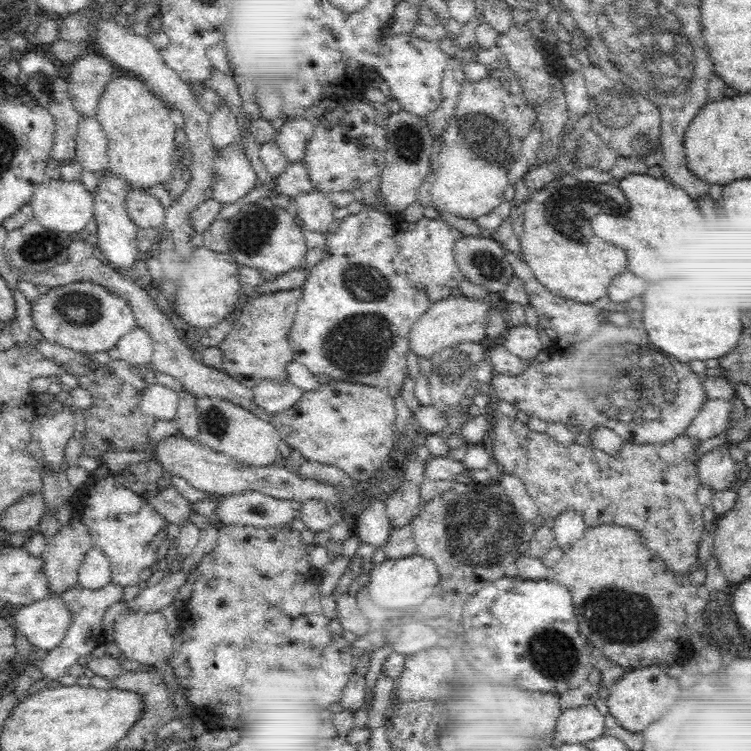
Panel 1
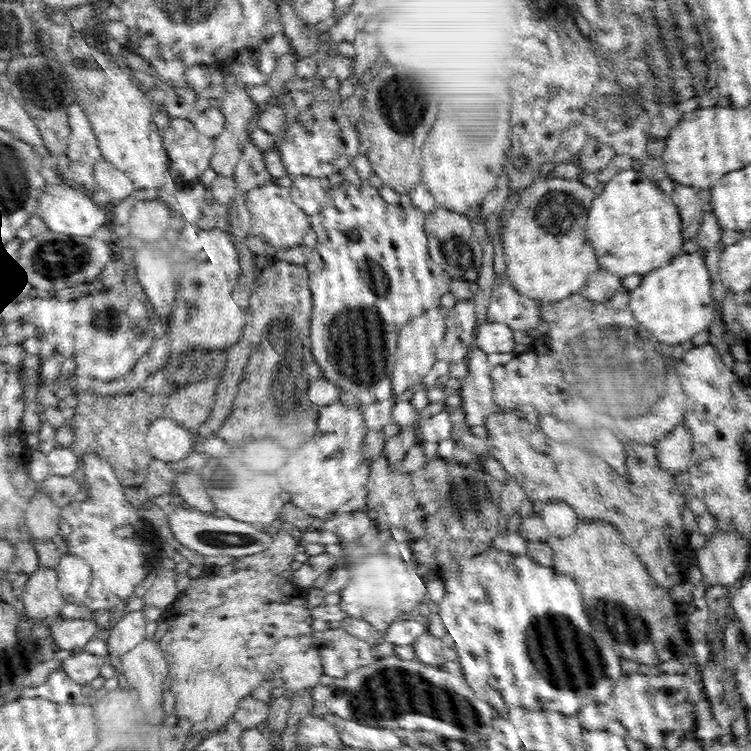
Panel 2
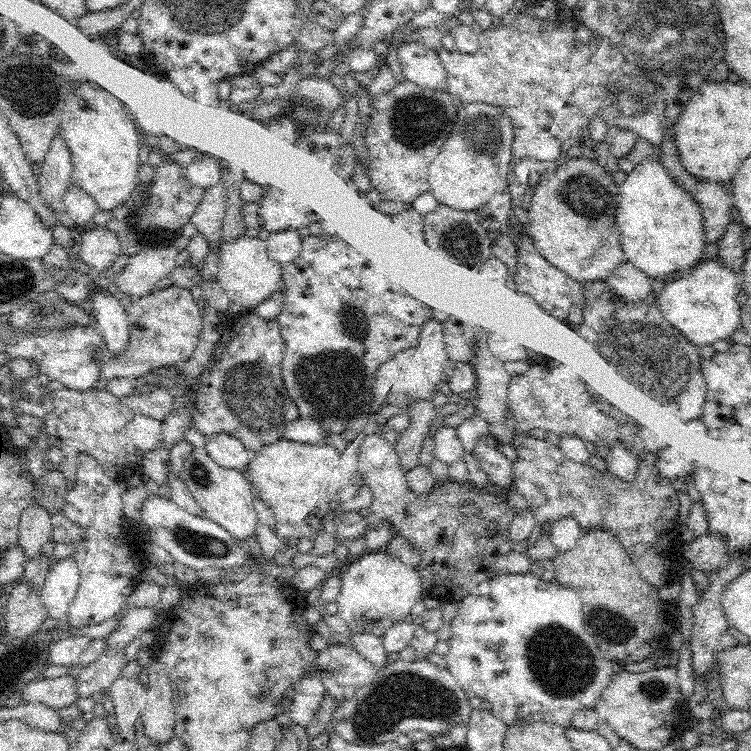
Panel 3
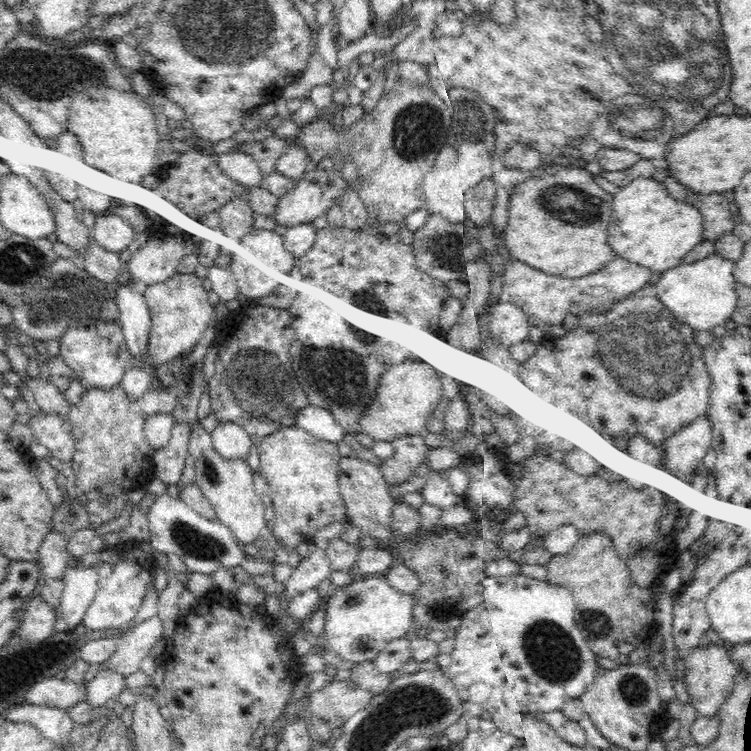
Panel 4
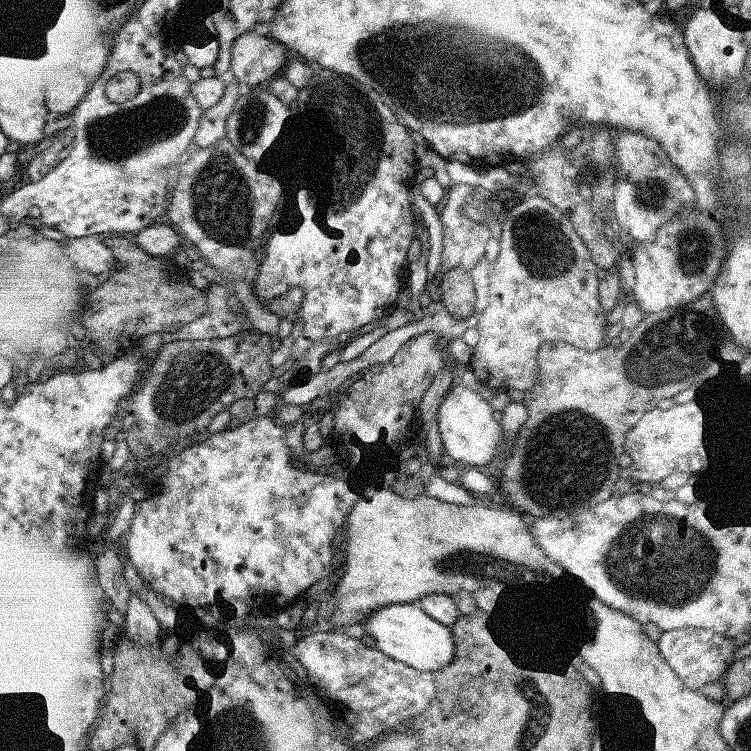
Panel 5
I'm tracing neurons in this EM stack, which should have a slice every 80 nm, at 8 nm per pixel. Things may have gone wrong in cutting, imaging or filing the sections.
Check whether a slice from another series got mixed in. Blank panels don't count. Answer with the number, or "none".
5

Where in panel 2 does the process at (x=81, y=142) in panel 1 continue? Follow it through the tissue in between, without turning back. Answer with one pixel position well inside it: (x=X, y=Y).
(x=108, y=176)

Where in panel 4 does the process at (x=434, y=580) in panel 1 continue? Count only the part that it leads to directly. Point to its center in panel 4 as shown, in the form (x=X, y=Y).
(x=364, y=617)

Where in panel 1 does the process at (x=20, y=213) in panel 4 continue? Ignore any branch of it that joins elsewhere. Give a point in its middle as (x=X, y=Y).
(x=67, y=207)

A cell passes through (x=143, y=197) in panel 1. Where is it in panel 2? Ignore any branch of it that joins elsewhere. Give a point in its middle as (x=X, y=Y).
(x=150, y=219)

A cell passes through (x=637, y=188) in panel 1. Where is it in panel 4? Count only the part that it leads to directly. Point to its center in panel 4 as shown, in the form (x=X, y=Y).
(x=656, y=230)

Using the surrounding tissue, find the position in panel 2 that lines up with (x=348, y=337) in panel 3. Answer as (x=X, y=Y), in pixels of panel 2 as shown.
(x=371, y=297)

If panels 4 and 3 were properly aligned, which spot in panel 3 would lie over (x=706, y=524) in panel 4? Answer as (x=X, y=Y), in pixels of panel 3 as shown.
(x=701, y=526)

